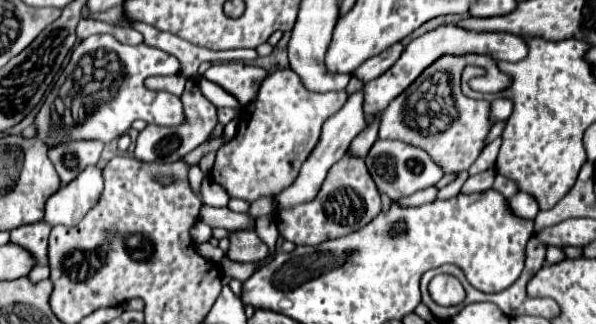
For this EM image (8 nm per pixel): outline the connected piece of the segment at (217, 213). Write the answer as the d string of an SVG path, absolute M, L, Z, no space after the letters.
M202 204L199 217L207 225L224 228L228 232L249 229L255 225L255 220L248 213L234 213L228 207L214 208Z

